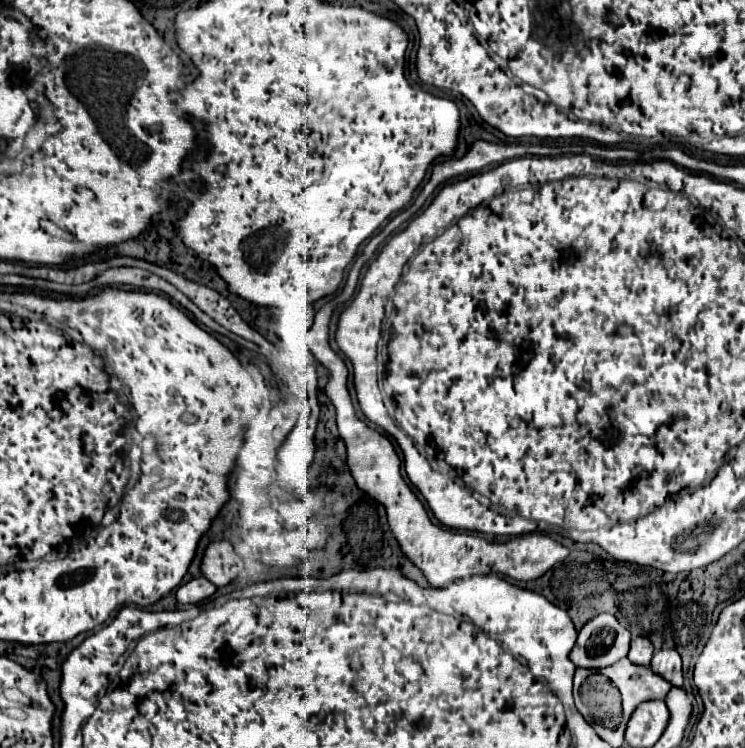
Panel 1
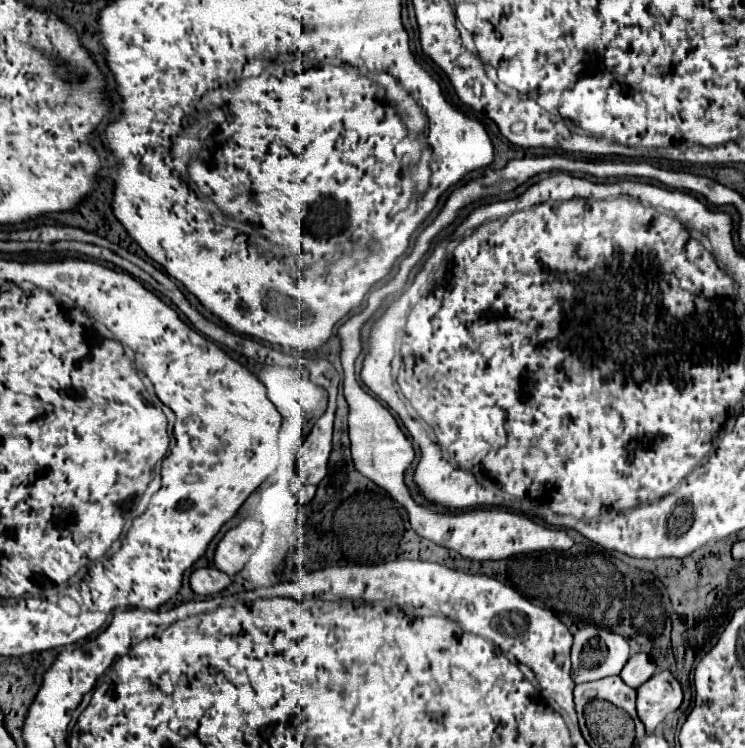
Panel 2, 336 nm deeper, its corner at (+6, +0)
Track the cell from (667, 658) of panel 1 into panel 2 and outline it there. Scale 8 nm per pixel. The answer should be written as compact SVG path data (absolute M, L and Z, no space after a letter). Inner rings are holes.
M670 670L656 672L648 682L638 688L638 718L644 722L646 732L654 732L664 718L676 712L682 704L682 688Z

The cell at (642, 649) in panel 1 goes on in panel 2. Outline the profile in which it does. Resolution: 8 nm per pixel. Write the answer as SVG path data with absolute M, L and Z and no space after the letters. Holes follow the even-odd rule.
M640 652L640 654L634 654L634 656L626 662L626 666L624 666L622 672L620 672L620 678L622 678L628 686L638 688L638 686L644 684L654 672L656 672L654 660L652 660L648 654Z

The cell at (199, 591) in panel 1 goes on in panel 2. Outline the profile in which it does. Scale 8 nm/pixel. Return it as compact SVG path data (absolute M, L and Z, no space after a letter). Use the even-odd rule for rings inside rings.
M198 568L190 574L190 586L200 596L212 596L230 586L230 576L220 572L218 568Z

